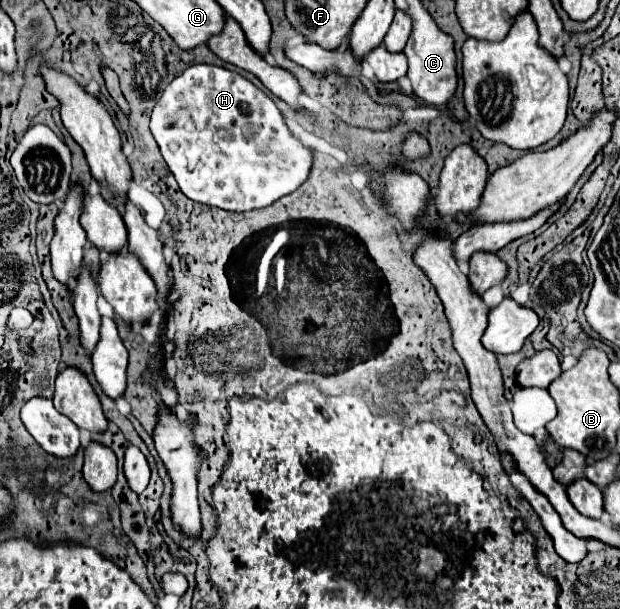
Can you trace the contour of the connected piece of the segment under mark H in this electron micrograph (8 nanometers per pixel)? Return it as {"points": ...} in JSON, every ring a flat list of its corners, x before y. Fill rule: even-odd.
{"points":[[191,65,167,85,153,109,151,133,179,189,191,201,225,211,245,213,269,207,283,195,297,191,313,165,313,149,291,135,277,105,239,73,215,65]]}

